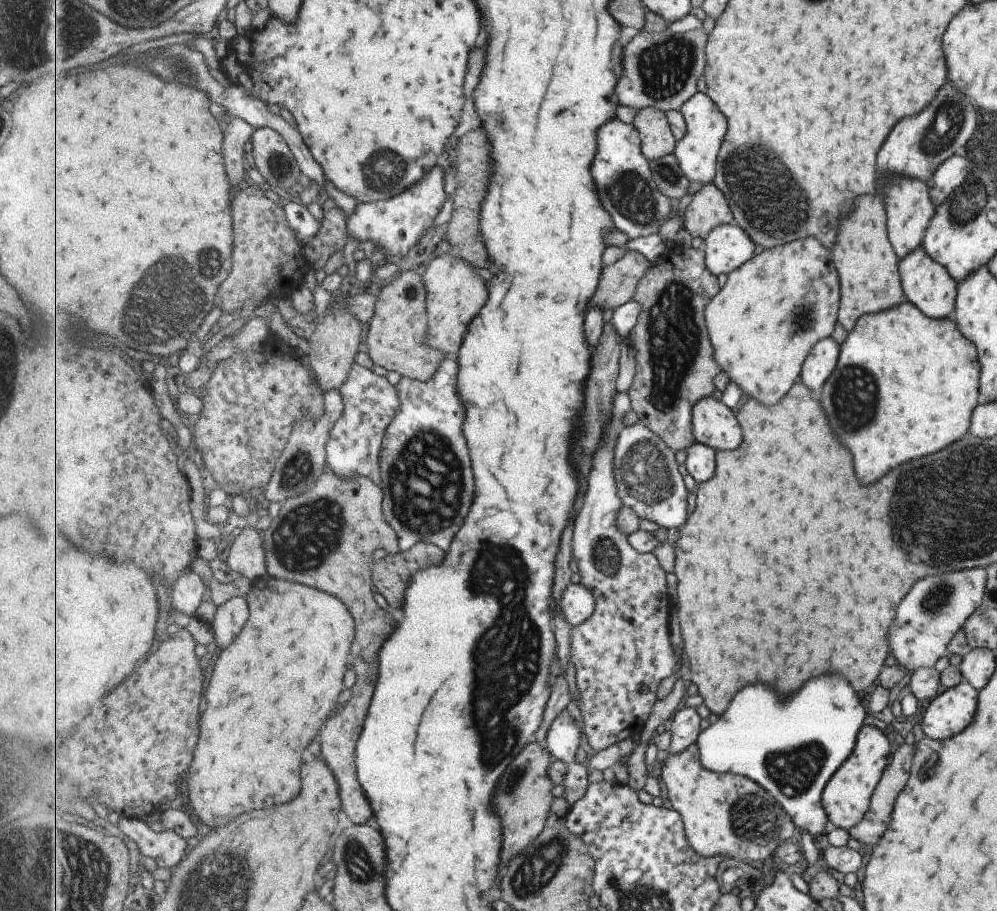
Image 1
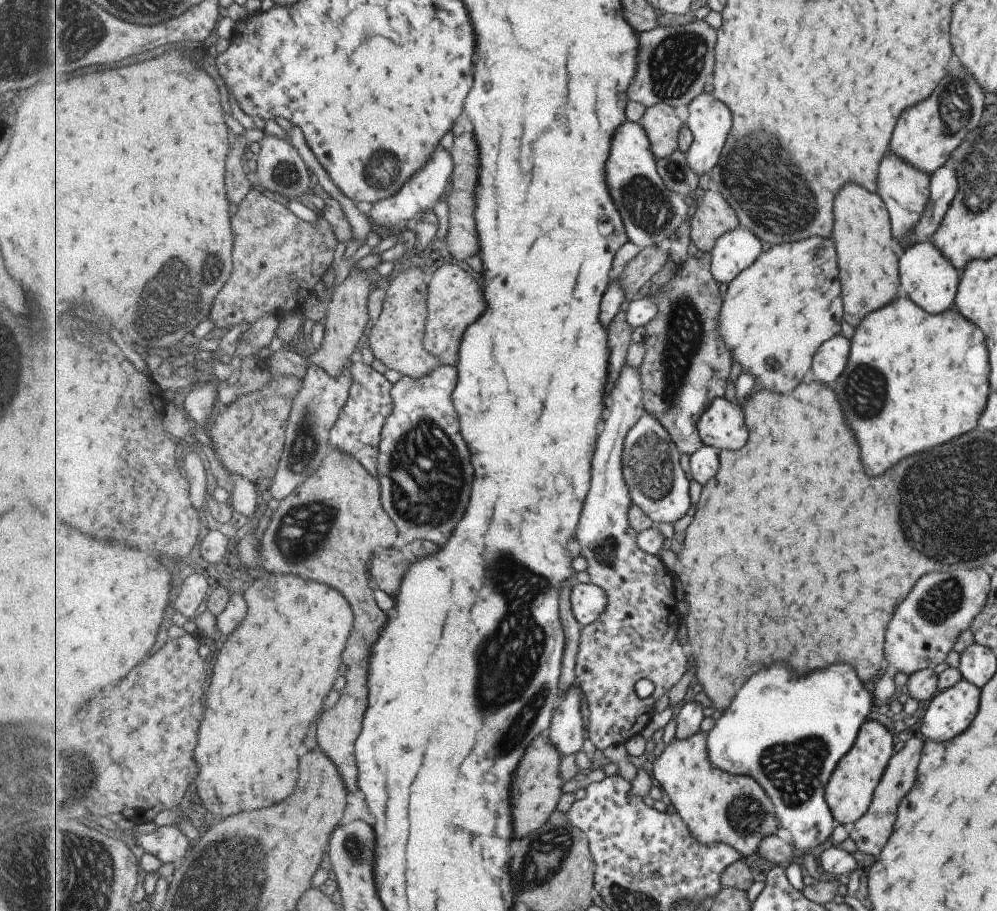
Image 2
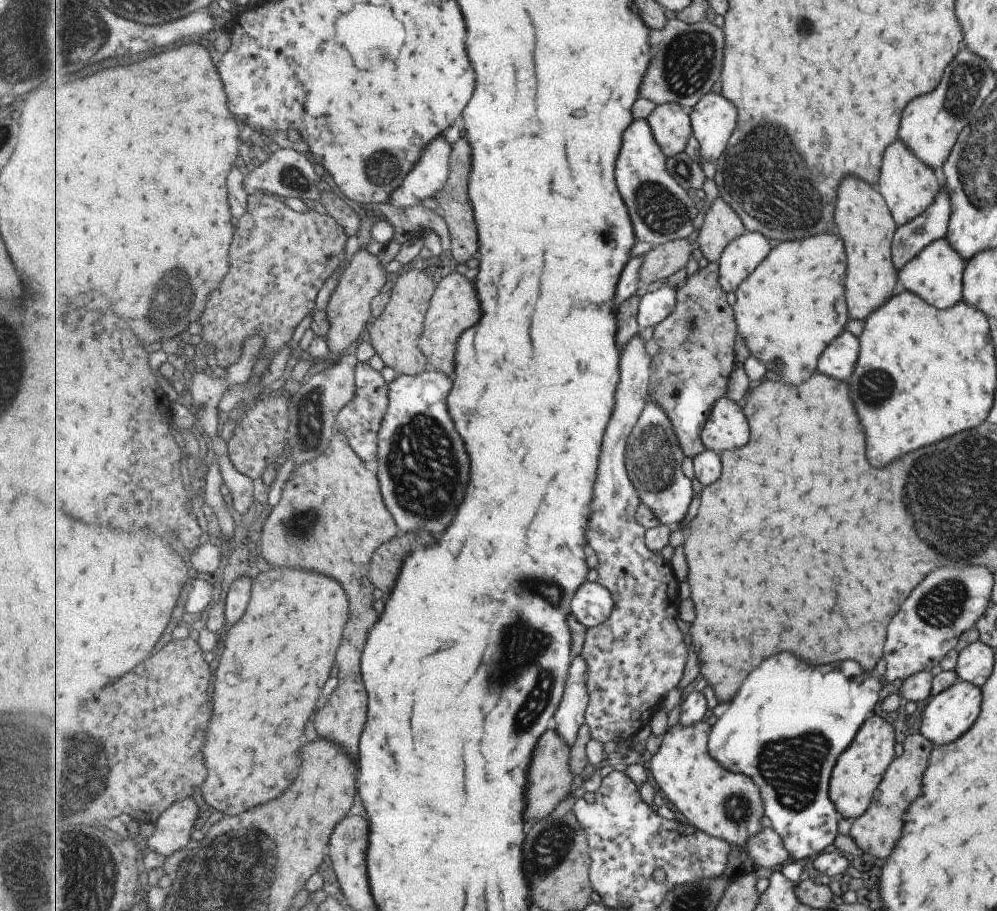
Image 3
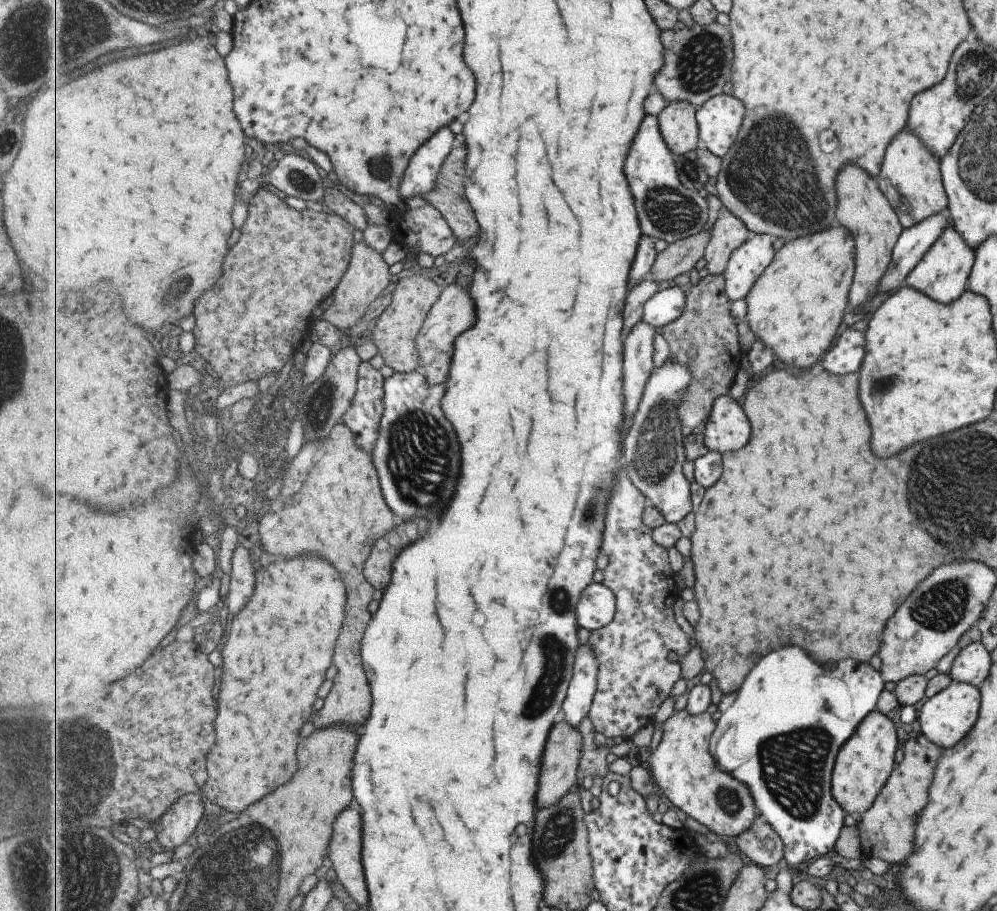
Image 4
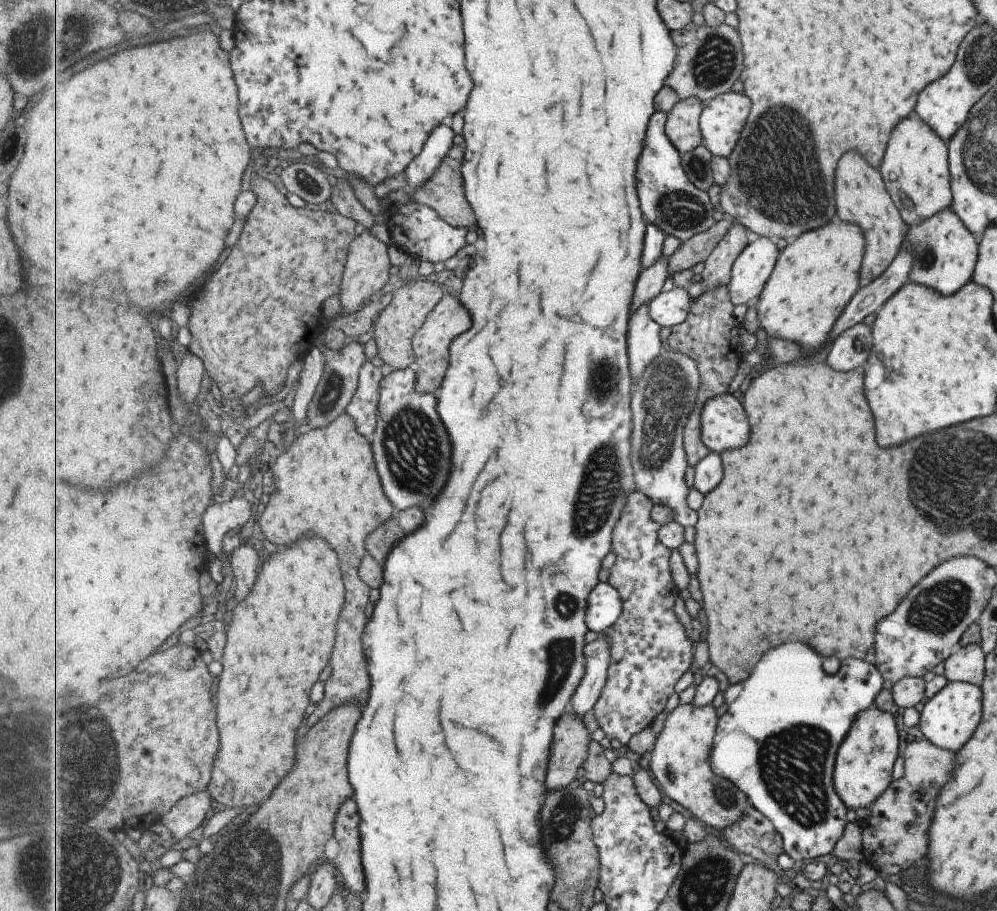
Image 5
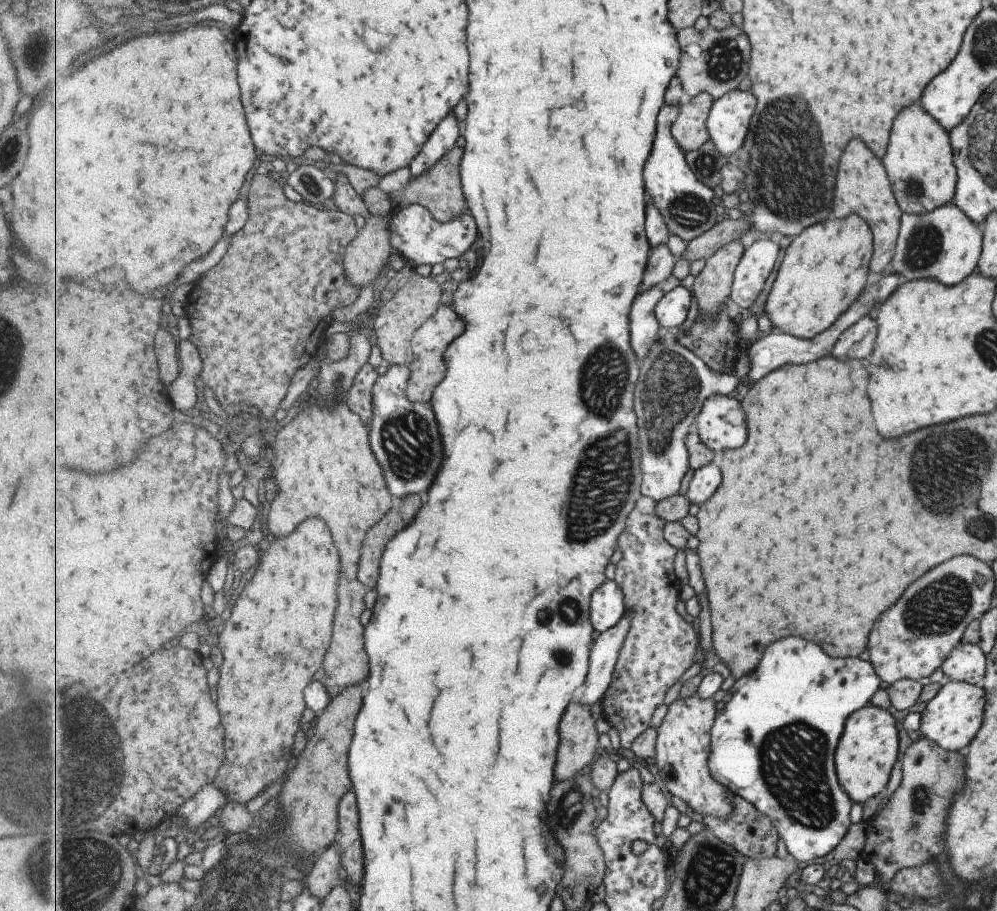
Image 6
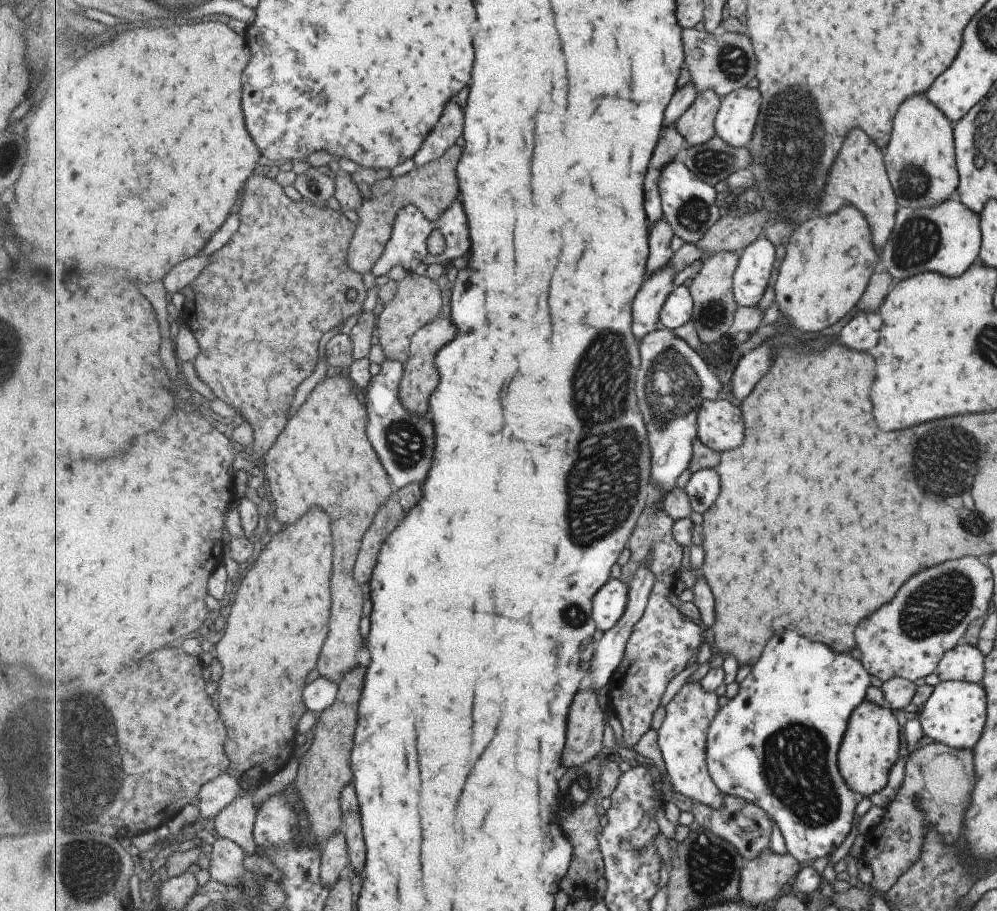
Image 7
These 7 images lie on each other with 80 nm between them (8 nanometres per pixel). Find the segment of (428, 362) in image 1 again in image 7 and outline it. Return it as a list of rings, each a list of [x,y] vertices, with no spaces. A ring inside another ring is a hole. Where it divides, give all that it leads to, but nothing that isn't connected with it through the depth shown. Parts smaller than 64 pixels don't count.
[[[407,274],[400,282],[400,290],[393,302],[385,304],[377,319],[377,337],[384,357],[406,364],[410,355],[410,346],[416,332],[433,322],[443,310],[442,281],[434,281],[424,275]]]

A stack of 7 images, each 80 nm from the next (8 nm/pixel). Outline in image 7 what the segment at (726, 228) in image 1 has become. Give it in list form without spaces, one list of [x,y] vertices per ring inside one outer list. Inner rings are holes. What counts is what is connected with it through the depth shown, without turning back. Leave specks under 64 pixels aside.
[[[765,238],[743,250],[733,290],[740,306],[755,306],[763,300],[775,262],[775,246]]]

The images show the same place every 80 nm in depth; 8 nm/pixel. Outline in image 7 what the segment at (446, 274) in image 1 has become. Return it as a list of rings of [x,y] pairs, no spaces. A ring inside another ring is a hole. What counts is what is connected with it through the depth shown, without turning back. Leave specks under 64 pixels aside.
[[[441,316],[416,332],[416,336],[413,337],[412,345],[410,346],[409,358],[404,365],[404,378],[400,384],[400,399],[409,412],[419,414],[419,416],[425,416],[429,412],[429,398],[437,390],[439,380],[441,380],[439,370],[435,368],[433,360],[435,360],[437,352],[443,346],[453,342],[455,336],[457,336],[455,324],[449,318],[441,318]]]

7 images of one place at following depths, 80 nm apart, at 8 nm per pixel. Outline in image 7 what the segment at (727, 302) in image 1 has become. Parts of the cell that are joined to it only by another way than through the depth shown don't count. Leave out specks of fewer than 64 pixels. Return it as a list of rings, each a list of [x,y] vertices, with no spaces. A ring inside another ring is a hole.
[[[843,205],[837,212],[827,216],[813,216],[795,228],[785,246],[786,255],[778,268],[776,278],[775,302],[781,316],[787,315],[800,332],[813,334],[813,330],[827,328],[843,318],[859,300],[865,286],[871,280],[869,276],[875,270],[879,258],[871,244],[871,234],[867,228],[868,221],[851,205]]]

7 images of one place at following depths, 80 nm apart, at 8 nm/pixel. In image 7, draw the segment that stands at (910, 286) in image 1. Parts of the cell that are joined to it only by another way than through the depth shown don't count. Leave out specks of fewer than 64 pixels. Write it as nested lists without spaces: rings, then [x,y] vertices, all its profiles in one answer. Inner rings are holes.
[[[950,199],[924,209],[897,206],[894,223],[886,240],[879,254],[879,262],[894,282],[923,271],[956,277],[970,264],[979,262],[981,241],[978,214],[963,206],[963,203]]]

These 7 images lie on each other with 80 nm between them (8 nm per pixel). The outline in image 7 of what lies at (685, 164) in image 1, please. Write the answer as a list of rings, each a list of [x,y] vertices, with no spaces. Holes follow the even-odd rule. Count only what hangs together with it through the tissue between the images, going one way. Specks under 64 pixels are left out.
[[[743,87],[723,98],[716,116],[717,135],[734,147],[747,147],[754,139],[763,96],[759,88]]]

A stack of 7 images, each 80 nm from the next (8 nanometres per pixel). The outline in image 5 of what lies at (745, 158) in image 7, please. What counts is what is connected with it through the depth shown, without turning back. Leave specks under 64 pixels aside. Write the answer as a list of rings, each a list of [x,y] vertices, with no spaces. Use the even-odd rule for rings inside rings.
[[[706,145],[699,146],[692,153],[682,154],[681,164],[689,176],[689,180],[699,188],[707,191],[715,184],[715,174],[713,174],[713,162],[715,156],[709,151]]]

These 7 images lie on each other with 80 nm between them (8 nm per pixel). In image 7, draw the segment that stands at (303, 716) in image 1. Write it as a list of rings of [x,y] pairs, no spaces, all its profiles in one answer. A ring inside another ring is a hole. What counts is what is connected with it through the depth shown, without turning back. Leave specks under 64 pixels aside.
[[[313,508],[305,518],[297,524],[285,528],[277,538],[265,548],[259,556],[255,568],[243,578],[241,588],[237,590],[237,610],[233,612],[229,628],[217,648],[217,658],[225,668],[219,692],[219,708],[221,718],[225,718],[225,726],[229,728],[228,755],[232,760],[228,770],[238,778],[242,788],[253,783],[263,782],[265,774],[278,772],[287,764],[297,734],[297,722],[307,712],[303,708],[301,698],[293,694],[293,686],[307,686],[307,676],[317,668],[319,654],[329,634],[329,618],[331,618],[331,576],[333,576],[333,534],[331,534],[331,518],[325,510]]]

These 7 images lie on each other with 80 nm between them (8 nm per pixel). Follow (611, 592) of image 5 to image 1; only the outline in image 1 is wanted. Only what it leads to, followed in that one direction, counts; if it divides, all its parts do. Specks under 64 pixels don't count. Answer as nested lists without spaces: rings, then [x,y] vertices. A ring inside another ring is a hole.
[[[571,583],[563,590],[560,606],[566,622],[576,627],[595,614],[596,596],[589,587]]]

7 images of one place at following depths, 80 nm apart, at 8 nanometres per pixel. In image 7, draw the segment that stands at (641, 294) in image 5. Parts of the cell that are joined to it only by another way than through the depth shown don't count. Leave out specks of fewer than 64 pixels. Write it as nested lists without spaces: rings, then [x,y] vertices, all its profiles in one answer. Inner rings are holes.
[[[663,216],[657,221],[655,228],[651,230],[650,238],[650,257],[648,260],[648,276],[654,272],[665,268],[669,265],[669,260],[673,258],[673,250],[671,250],[671,240],[675,234],[673,227],[669,221]]]

